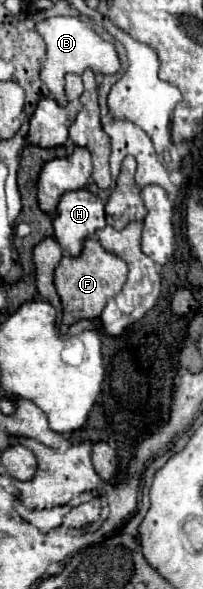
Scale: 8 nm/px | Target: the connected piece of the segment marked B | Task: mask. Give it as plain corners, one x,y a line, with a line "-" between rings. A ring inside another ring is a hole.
56,16
48,18
40,24
36,24
36,32
42,34
46,42
46,58
44,66
40,70
42,82
48,86
50,94
60,106
66,106
66,96
64,96
64,76
68,72
72,74
82,74
86,68
92,68
94,74
114,74
120,70
120,60
114,50
114,46
106,40
102,40
86,22
80,18
72,16

